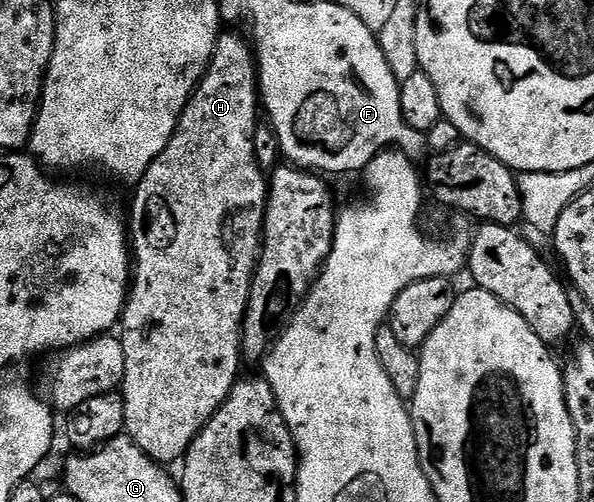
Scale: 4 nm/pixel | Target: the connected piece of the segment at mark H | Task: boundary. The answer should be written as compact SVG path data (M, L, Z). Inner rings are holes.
M221 35L216 41L212 61L200 79L200 85L192 92L188 105L182 110L178 126L162 154L154 158L150 170L135 185L136 197L132 200L132 220L130 216L130 255L134 265L128 290L128 302L120 316L118 339L122 354L126 354L126 374L122 385L124 397L124 432L136 443L151 460L161 466L171 465L171 460L179 461L187 452L194 438L214 418L214 414L226 402L232 387L238 383L242 365L242 337L244 334L244 315L248 309L248 299L252 289L252 276L262 251L264 230L264 209L268 206L268 185L266 172L260 168L255 158L254 134L258 127L256 112L261 111L260 85L256 74L256 58L253 49L236 36Z

